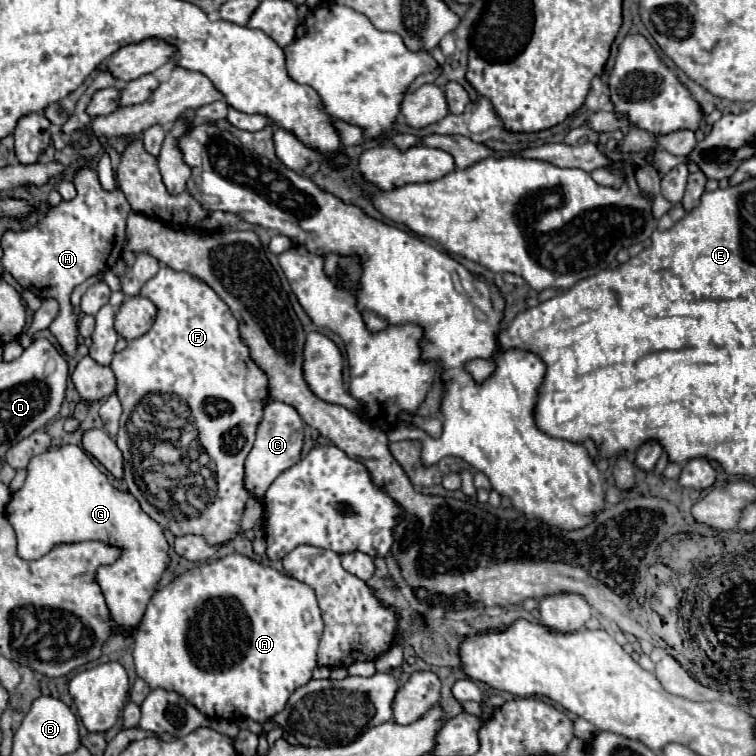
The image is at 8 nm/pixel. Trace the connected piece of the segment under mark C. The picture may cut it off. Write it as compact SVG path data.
M267 402L265 406L265 416L263 422L259 424L257 430L257 440L255 446L251 450L251 454L247 456L245 462L245 482L247 482L247 490L257 496L263 498L265 488L269 488L269 484L285 470L291 468L299 456L301 456L301 448L303 448L303 420L297 414L297 410L285 402Z

